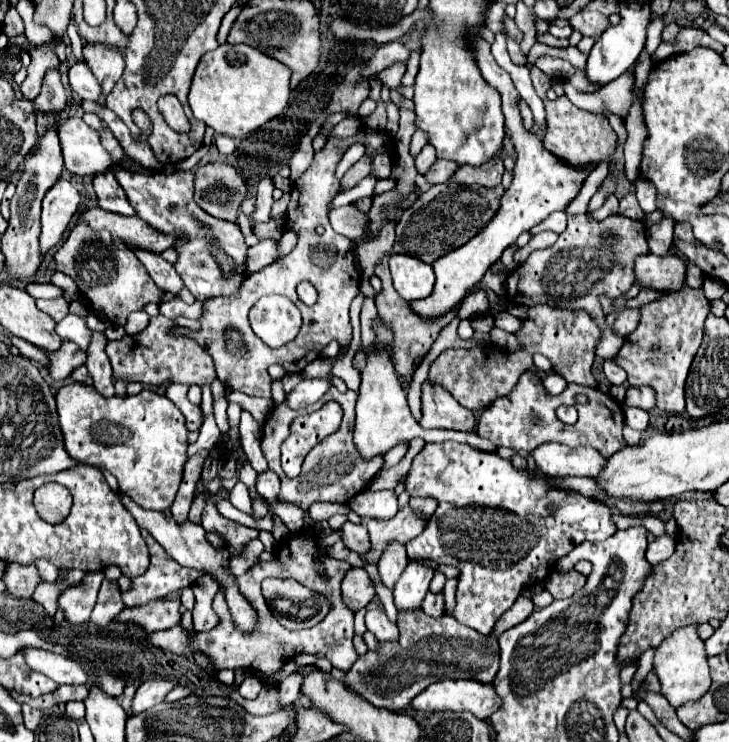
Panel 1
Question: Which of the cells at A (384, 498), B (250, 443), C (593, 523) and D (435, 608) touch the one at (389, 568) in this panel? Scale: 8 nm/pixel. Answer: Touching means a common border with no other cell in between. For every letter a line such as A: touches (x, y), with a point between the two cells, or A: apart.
A: apart
B: apart
C: touches (407, 553)
D: apart

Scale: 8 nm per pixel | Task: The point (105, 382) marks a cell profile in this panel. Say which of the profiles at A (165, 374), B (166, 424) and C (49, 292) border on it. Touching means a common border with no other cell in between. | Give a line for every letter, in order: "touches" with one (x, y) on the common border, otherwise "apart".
A: touches (109, 360)
B: touches (101, 393)
C: apart

